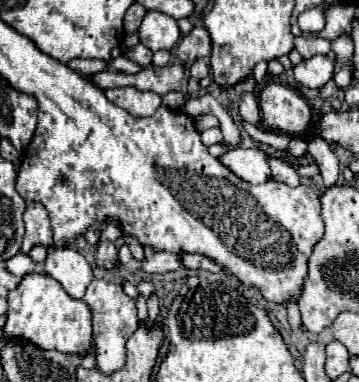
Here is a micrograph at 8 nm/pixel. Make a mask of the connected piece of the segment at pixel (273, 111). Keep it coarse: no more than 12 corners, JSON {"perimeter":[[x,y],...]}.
{"perimeter":[[270,81],[260,93],[264,127],[300,135],[312,109],[294,89]]}

